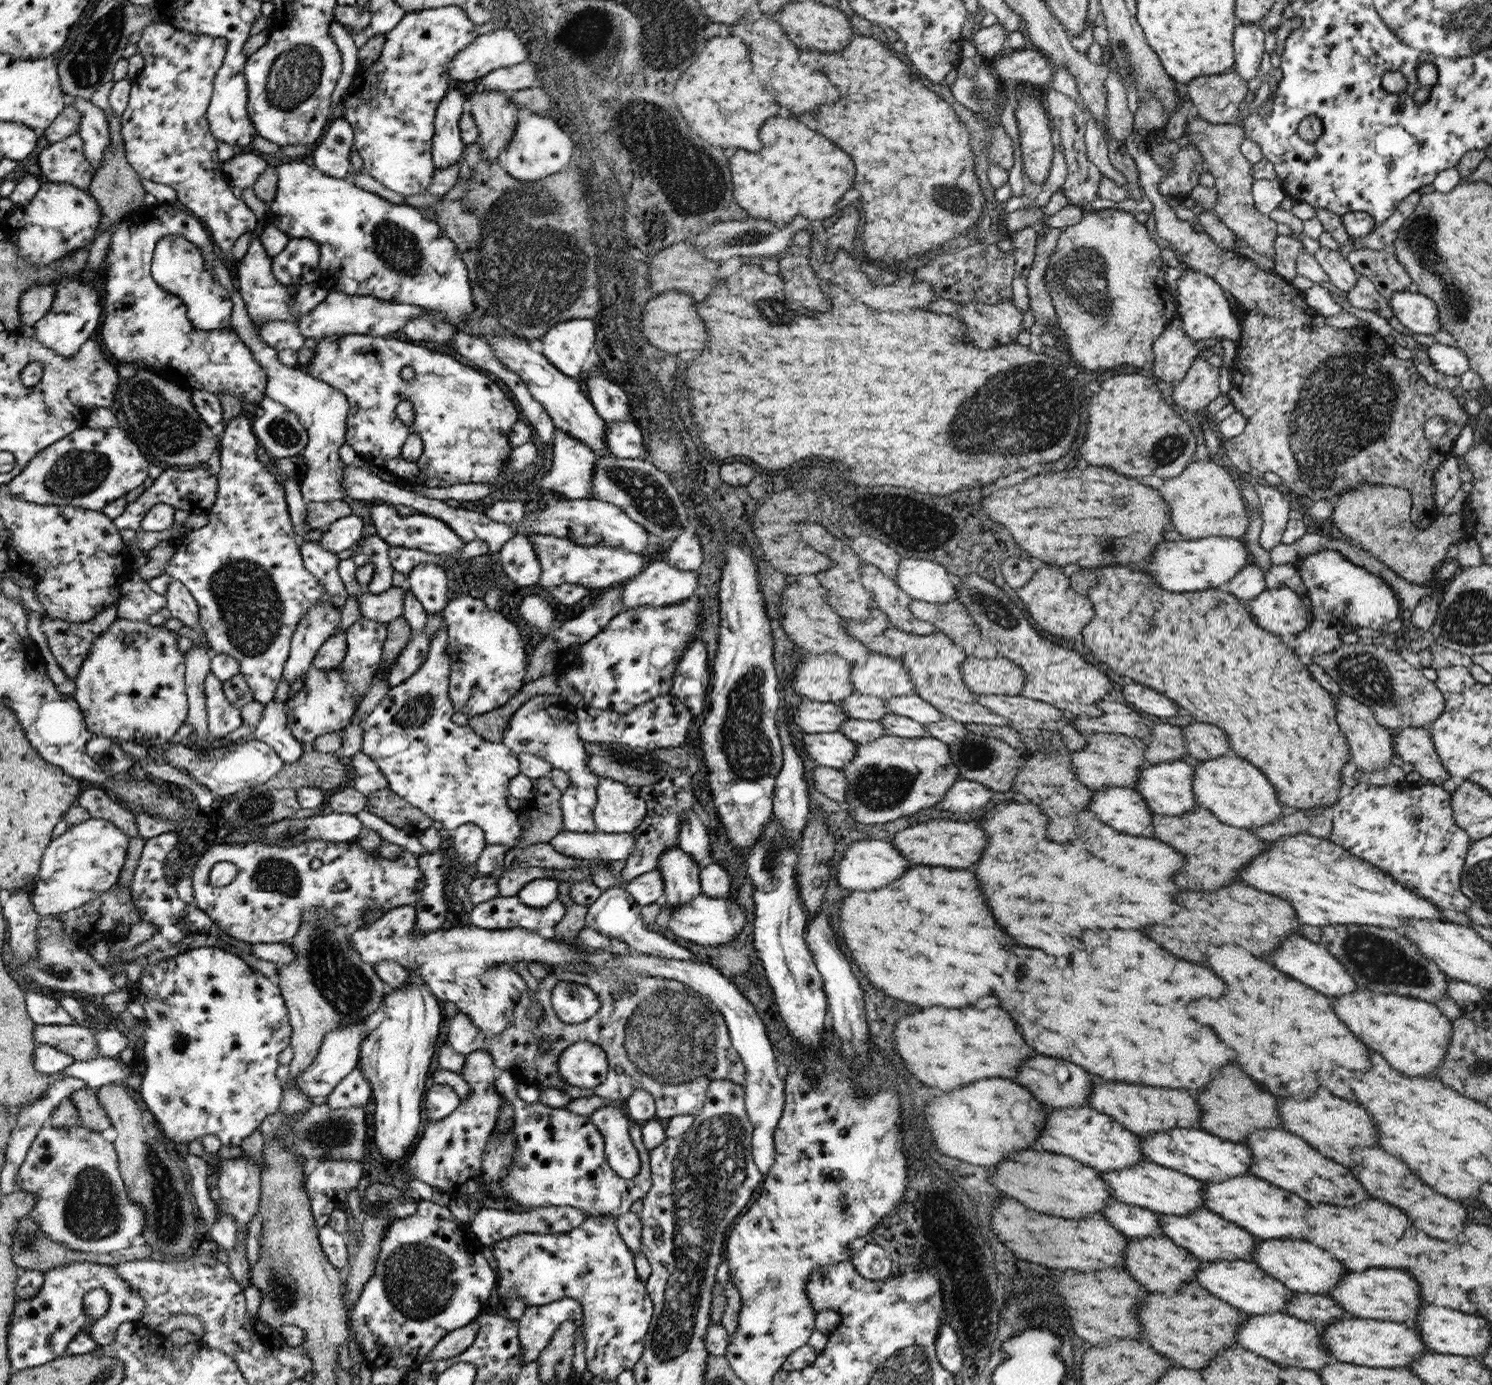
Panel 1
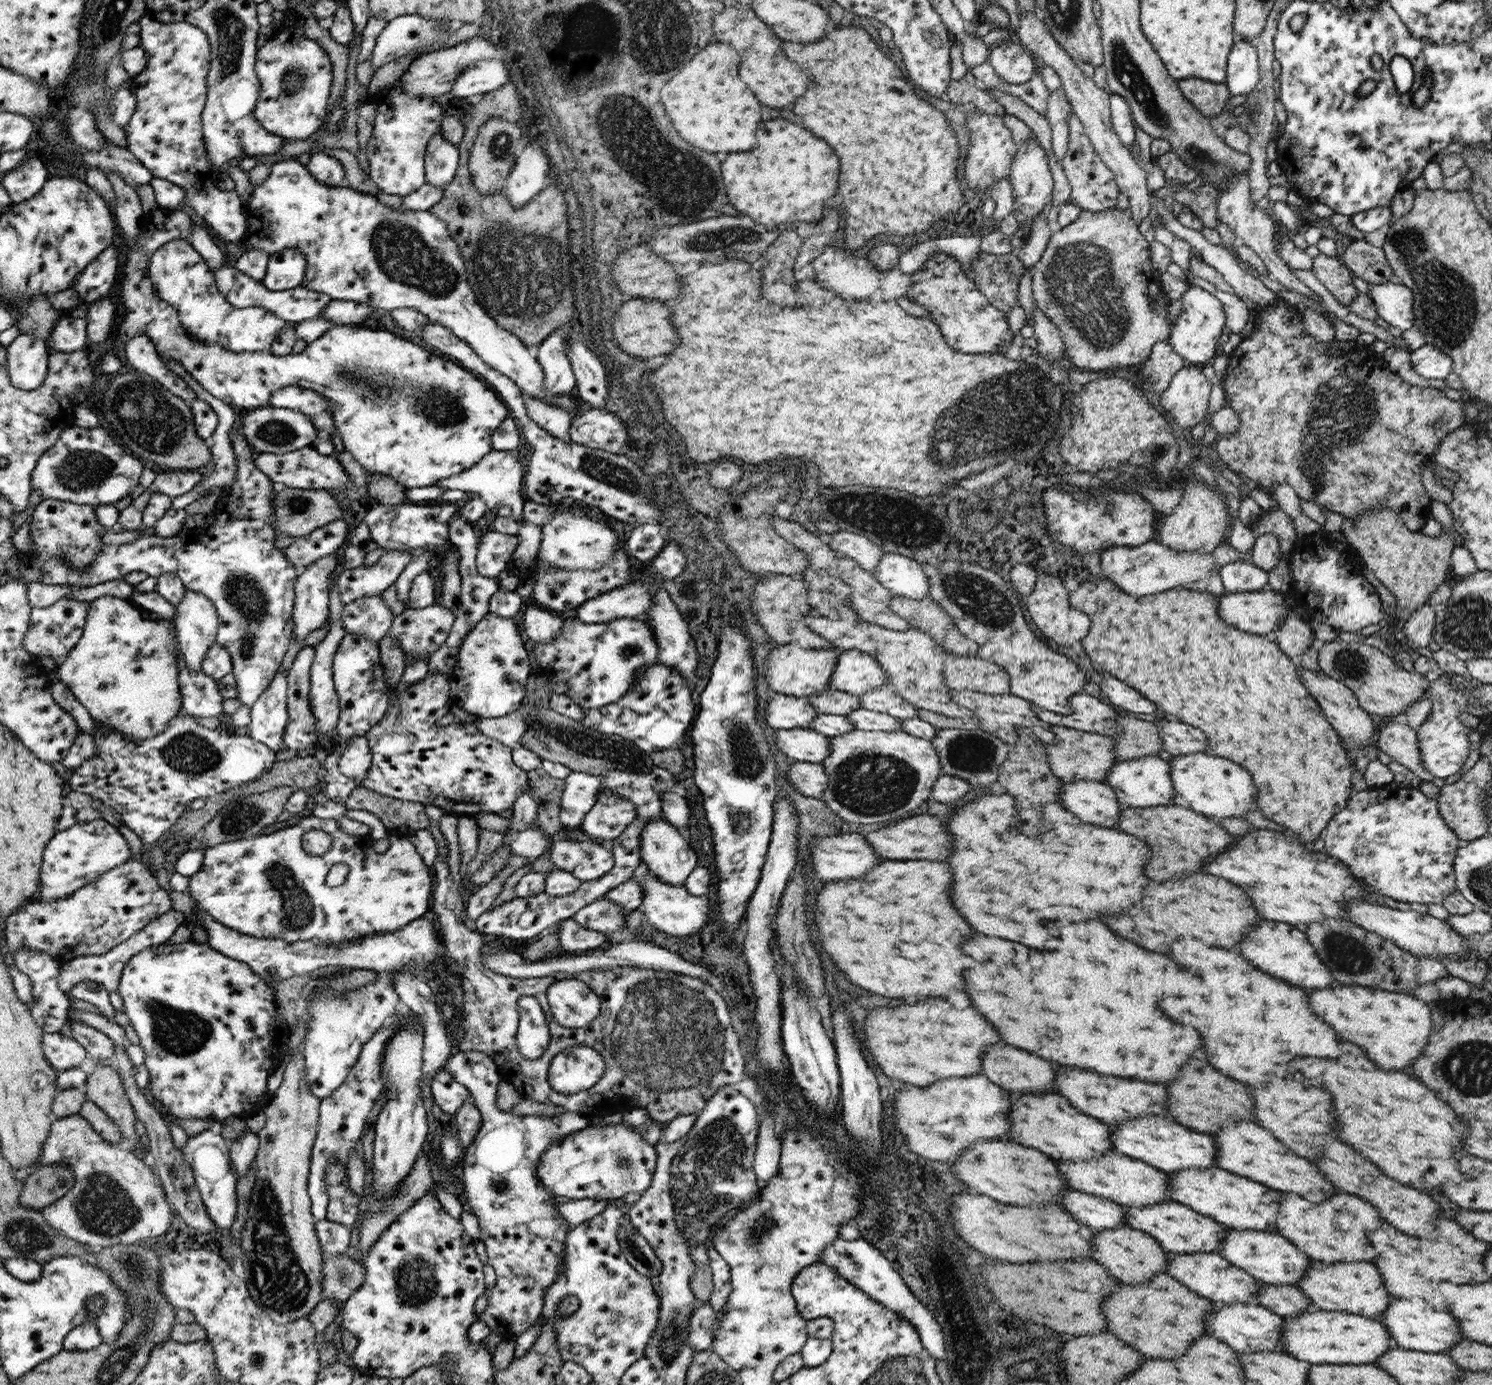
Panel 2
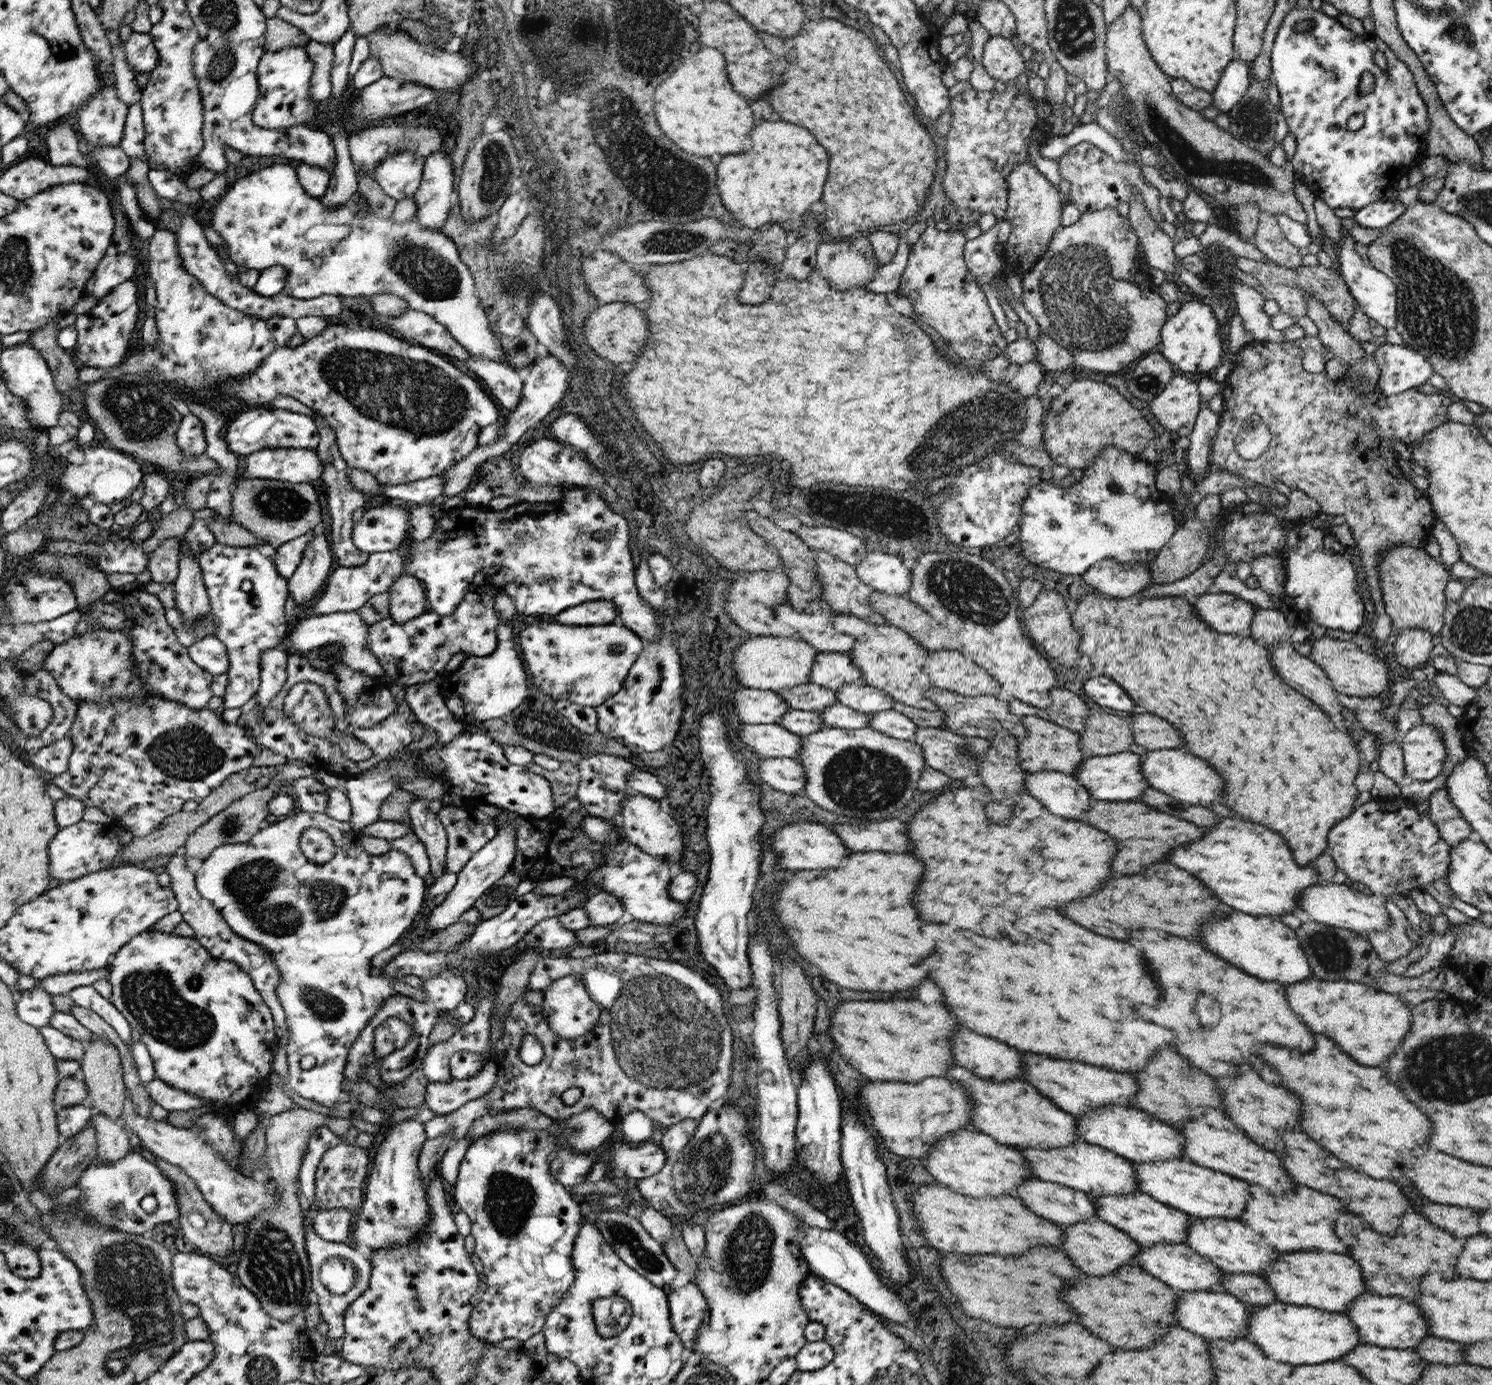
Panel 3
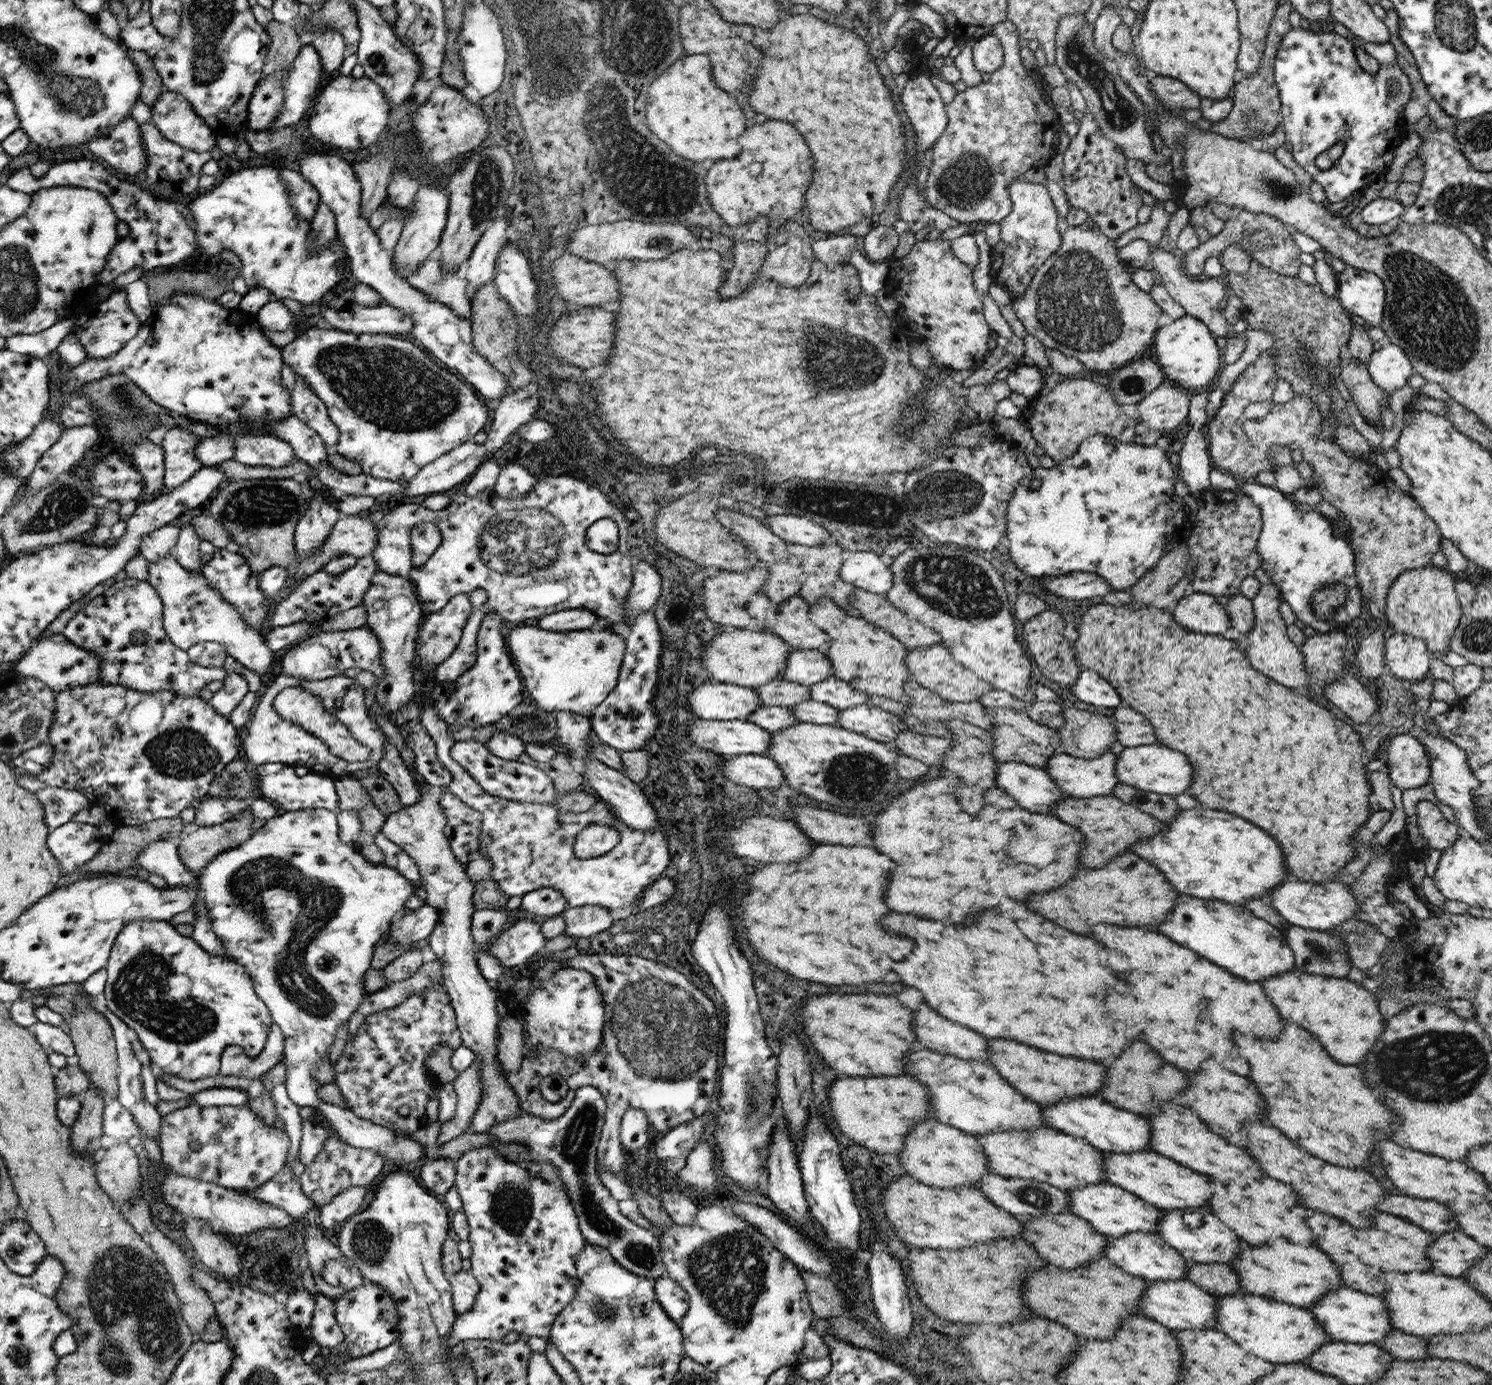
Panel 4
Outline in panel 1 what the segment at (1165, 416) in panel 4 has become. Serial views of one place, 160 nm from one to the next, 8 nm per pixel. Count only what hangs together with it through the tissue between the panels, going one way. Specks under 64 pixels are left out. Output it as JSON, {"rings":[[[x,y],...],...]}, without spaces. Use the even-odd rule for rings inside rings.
{"rings":[[[1198,356],[1186,376],[1174,384],[1172,404],[1199,413],[1206,410],[1210,402],[1221,395],[1218,376],[1220,367],[1212,366],[1210,361]]]}

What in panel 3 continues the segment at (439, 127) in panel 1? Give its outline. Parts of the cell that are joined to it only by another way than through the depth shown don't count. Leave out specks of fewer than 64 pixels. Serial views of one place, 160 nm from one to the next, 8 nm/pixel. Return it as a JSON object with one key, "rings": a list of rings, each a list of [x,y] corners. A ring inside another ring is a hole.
{"rings":[[[444,151],[429,154],[425,160],[423,182],[414,196],[417,202],[414,217],[424,227],[441,232],[449,210],[457,202],[451,160]]]}

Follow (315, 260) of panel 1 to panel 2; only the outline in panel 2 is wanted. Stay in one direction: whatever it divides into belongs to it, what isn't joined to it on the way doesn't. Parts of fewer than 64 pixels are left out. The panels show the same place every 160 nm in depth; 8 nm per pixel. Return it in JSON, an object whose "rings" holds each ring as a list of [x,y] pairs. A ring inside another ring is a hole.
{"rings":[[[286,248],[269,256],[261,283],[274,292],[290,290],[303,283],[307,275],[307,257],[299,249]]]}

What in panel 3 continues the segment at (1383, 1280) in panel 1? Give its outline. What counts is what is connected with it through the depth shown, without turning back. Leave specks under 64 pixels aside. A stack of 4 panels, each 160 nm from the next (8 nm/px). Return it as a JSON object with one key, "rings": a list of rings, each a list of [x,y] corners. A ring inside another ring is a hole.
{"rings":[[[1330,1252],[1281,1253],[1280,1258],[1260,1276],[1268,1281],[1278,1301],[1333,1313],[1347,1312],[1351,1303],[1366,1290],[1360,1264],[1348,1256]]]}

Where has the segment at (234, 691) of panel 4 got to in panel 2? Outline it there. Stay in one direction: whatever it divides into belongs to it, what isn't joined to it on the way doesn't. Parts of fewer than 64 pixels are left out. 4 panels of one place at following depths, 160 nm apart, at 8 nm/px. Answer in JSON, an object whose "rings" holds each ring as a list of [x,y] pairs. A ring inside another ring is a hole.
{"rings":[[[232,427],[230,429],[230,440],[232,441],[232,448],[234,449],[234,454],[236,457],[236,480],[234,480],[229,487],[224,487],[221,489],[221,496],[215,505],[215,509],[213,510],[213,516],[215,516],[214,524],[210,525],[203,531],[184,530],[182,534],[178,534],[175,537],[159,537],[151,532],[141,536],[138,540],[135,540],[130,544],[105,545],[102,547],[102,550],[100,550],[100,553],[96,555],[95,561],[85,568],[74,568],[71,566],[71,564],[67,564],[67,560],[53,556],[52,559],[48,559],[46,562],[41,564],[42,576],[40,576],[40,582],[45,585],[68,584],[78,587],[92,587],[102,584],[102,582],[117,579],[122,580],[130,572],[145,572],[149,576],[156,578],[160,577],[160,575],[164,575],[165,572],[171,572],[172,574],[176,575],[180,581],[182,581],[185,589],[190,589],[198,594],[205,595],[206,598],[210,599],[210,601],[214,603],[219,621],[215,643],[222,646],[222,648],[224,648],[230,654],[233,665],[232,673],[235,676],[235,681],[237,684],[236,699],[240,700],[240,702],[242,702],[244,705],[250,707],[260,698],[260,695],[267,690],[275,679],[276,673],[280,670],[280,666],[282,666],[282,658],[284,658],[284,654],[286,654],[286,650],[288,650],[290,636],[292,636],[292,632],[290,632],[290,630],[292,630],[292,606],[295,606],[296,597],[295,583],[296,580],[299,579],[299,574],[301,573],[302,569],[296,568],[296,566],[288,560],[285,550],[277,549],[274,545],[274,540],[276,540],[280,534],[273,525],[273,522],[275,522],[275,508],[273,507],[275,484],[272,482],[271,477],[269,477],[267,473],[263,473],[255,463],[254,450],[251,448],[251,445],[248,444],[247,437],[244,436],[242,432],[238,432],[238,429]]]}

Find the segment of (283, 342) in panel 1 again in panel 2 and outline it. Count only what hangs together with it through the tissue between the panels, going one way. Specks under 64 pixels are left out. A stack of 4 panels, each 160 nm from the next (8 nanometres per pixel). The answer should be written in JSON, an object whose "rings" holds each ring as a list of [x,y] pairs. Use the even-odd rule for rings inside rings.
{"rings":[[[188,239],[172,240],[160,246],[158,251],[151,256],[148,273],[154,288],[159,291],[159,295],[179,312],[180,322],[192,339],[205,343],[218,343],[232,352],[270,351],[275,340],[279,338],[280,331],[285,326],[296,325],[259,306],[238,308],[228,303],[227,297],[219,291],[215,273],[209,269],[202,256],[192,248]]]}

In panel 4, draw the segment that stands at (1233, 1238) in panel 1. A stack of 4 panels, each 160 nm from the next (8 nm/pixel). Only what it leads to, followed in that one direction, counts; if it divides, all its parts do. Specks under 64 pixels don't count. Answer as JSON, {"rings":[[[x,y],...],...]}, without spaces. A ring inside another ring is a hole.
{"rings":[[[1112,1183],[1089,1184],[1085,1187],[1067,1190],[1069,1194],[1068,1213],[1087,1220],[1092,1228],[1111,1237],[1124,1236],[1130,1232],[1157,1232],[1157,1224],[1164,1211],[1144,1202],[1132,1192],[1125,1191]]]}

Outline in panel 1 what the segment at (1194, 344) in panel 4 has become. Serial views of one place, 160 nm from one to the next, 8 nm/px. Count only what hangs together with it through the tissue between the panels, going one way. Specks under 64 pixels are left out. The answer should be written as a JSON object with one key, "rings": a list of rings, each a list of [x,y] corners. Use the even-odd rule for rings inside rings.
{"rings":[[[1181,267],[1182,274],[1175,286],[1178,315],[1183,322],[1184,330],[1193,343],[1200,349],[1204,347],[1206,340],[1219,338],[1237,342],[1241,335],[1238,317],[1232,314],[1232,308],[1224,295],[1223,288],[1211,276],[1205,272],[1198,272],[1187,267]]]}

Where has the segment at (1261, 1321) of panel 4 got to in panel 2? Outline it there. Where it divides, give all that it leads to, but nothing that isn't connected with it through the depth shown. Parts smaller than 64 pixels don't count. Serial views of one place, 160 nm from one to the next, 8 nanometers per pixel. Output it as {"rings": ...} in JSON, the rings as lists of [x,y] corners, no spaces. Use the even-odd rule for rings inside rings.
{"rings":[[[1308,1310],[1298,1316],[1285,1317],[1285,1330],[1282,1330],[1284,1354],[1315,1364],[1374,1364],[1391,1348],[1395,1348],[1394,1340],[1391,1340],[1388,1329],[1376,1319],[1369,1319],[1357,1314],[1340,1311]]]}

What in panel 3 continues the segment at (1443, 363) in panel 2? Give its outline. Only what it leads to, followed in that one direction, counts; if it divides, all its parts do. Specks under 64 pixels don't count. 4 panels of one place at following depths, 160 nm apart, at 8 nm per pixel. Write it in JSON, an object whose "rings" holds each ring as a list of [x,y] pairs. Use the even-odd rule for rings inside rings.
{"rings":[[[1380,345],[1373,357],[1381,370],[1378,387],[1389,398],[1427,383],[1435,374],[1435,368],[1424,355],[1404,345]]]}

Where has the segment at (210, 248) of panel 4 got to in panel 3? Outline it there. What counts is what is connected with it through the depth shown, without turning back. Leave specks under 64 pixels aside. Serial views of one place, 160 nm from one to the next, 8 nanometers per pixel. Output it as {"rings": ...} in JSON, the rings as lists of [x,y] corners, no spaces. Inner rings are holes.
{"rings":[[[276,164],[268,168],[256,168],[244,172],[244,176],[228,185],[220,195],[211,226],[228,245],[230,258],[237,265],[260,272],[276,265],[284,266],[289,273],[287,286],[282,293],[289,297],[308,300],[324,295],[371,298],[376,294],[392,294],[404,299],[414,310],[425,312],[444,324],[469,354],[506,365],[507,352],[491,328],[491,321],[475,287],[474,275],[459,256],[458,246],[451,237],[424,227],[416,217],[397,223],[391,216],[376,216],[374,211],[368,211],[364,216],[357,215],[357,200],[361,195],[356,192],[350,200],[331,209],[324,204],[323,197],[313,197],[307,193],[292,166]]]}

